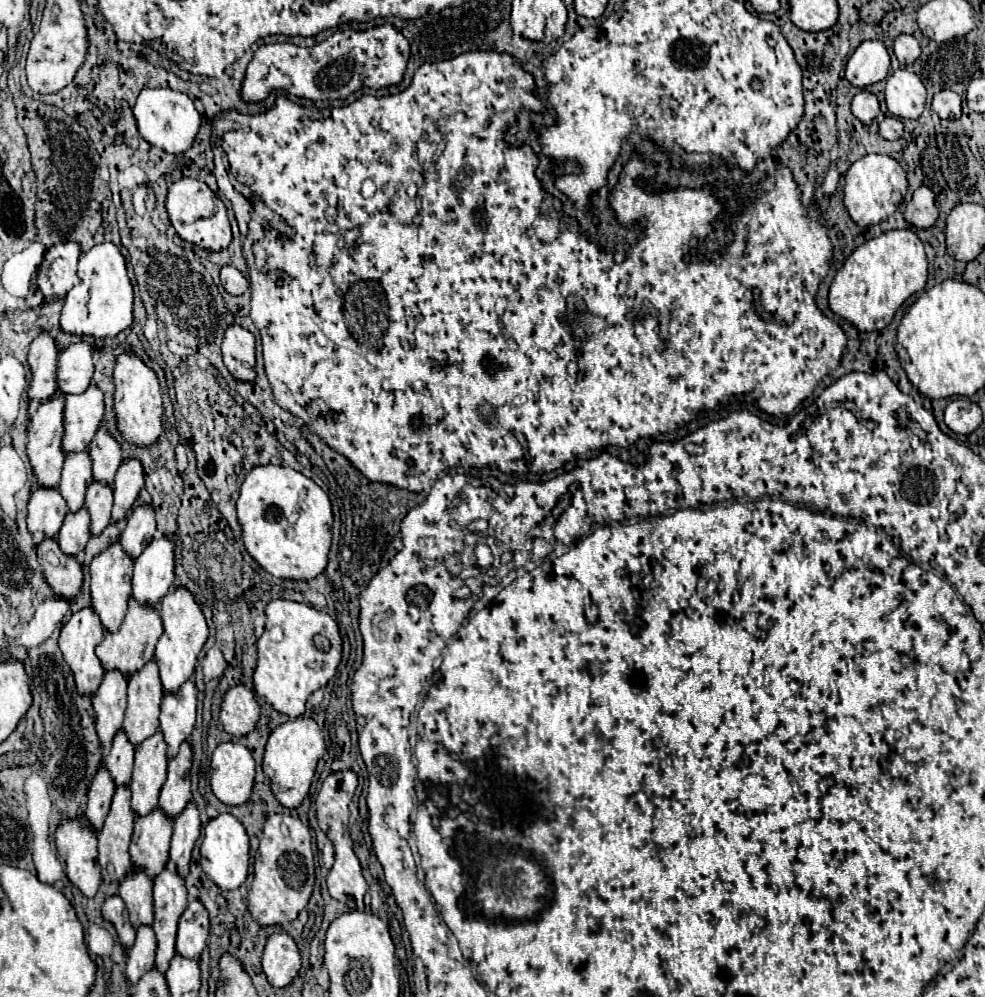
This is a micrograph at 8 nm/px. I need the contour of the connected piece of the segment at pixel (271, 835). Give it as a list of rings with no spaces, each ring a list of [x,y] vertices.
[[[286,813],[266,817],[260,847],[254,859],[254,879],[248,893],[248,909],[260,925],[284,925],[306,907],[314,887],[314,855],[308,827]]]

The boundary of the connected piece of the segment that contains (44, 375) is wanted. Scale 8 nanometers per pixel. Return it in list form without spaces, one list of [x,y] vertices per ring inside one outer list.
[[[40,333],[28,351],[28,365],[32,371],[28,399],[44,403],[56,395],[56,361],[58,349],[48,333]]]

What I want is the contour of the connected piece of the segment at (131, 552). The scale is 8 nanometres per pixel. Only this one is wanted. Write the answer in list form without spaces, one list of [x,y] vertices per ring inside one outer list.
[[[138,505],[128,515],[128,525],[120,537],[124,553],[128,553],[128,557],[136,559],[144,551],[144,545],[148,545],[148,541],[152,541],[154,533],[156,533],[154,509],[150,505]]]

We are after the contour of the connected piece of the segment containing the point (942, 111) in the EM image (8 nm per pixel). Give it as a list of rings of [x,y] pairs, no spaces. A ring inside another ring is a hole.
[[[946,89],[946,91],[940,91],[934,95],[932,111],[936,111],[940,115],[940,119],[958,119],[962,115],[960,103],[962,103],[960,95]]]

